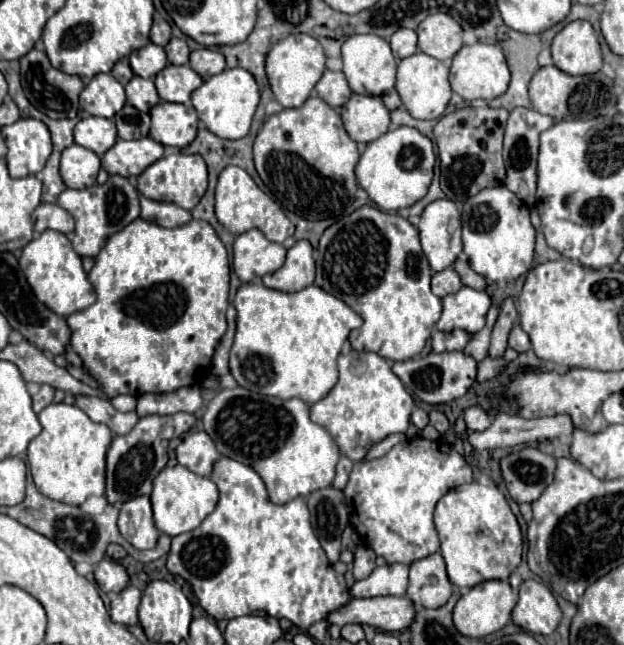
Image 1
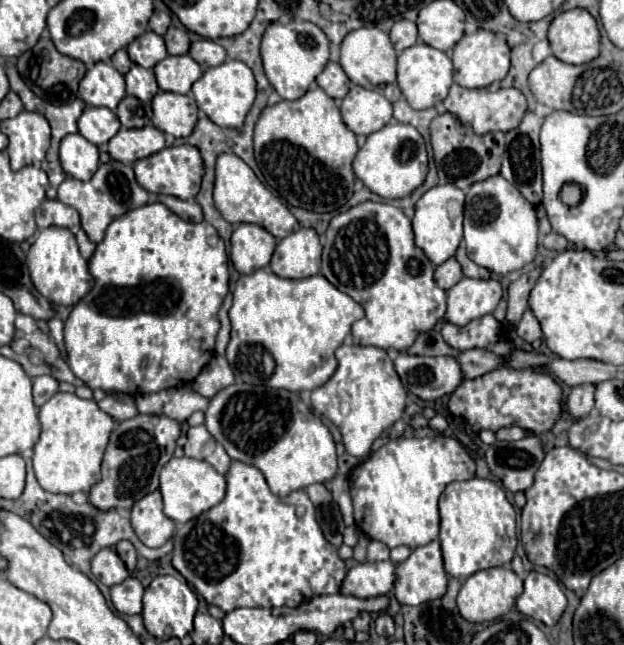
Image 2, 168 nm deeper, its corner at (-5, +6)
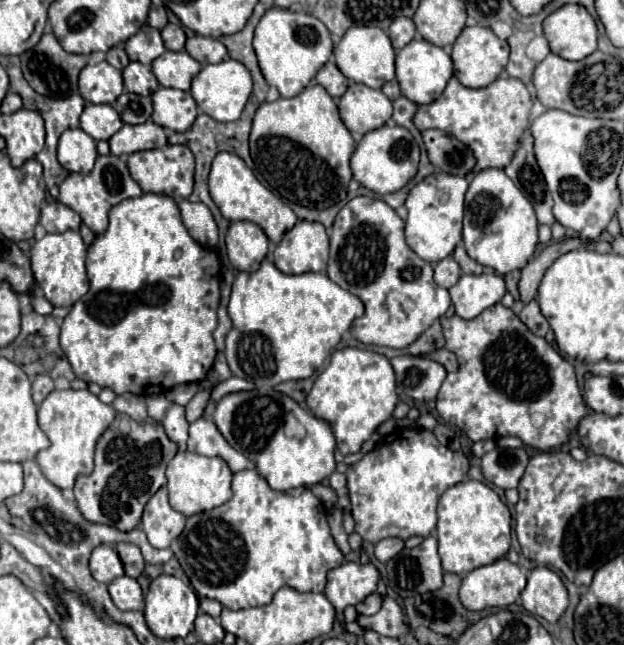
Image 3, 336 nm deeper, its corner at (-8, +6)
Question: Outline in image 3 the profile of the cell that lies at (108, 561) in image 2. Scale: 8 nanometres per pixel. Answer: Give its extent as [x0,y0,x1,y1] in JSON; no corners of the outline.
[89,546,125,584]

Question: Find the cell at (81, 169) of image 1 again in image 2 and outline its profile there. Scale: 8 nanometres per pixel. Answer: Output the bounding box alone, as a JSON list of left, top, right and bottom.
[60,134,98,182]

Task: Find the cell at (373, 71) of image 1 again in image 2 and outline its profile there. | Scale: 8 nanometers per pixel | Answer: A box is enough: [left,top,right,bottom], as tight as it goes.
[340,28,396,86]

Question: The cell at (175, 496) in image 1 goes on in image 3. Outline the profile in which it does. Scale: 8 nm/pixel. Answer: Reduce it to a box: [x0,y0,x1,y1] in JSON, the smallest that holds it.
[167,452,233,516]

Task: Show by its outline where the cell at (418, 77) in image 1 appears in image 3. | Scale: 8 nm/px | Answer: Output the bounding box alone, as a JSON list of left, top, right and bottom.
[395,40,453,104]

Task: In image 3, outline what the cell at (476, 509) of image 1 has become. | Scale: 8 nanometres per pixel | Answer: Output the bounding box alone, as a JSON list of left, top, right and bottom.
[437,480,511,574]

